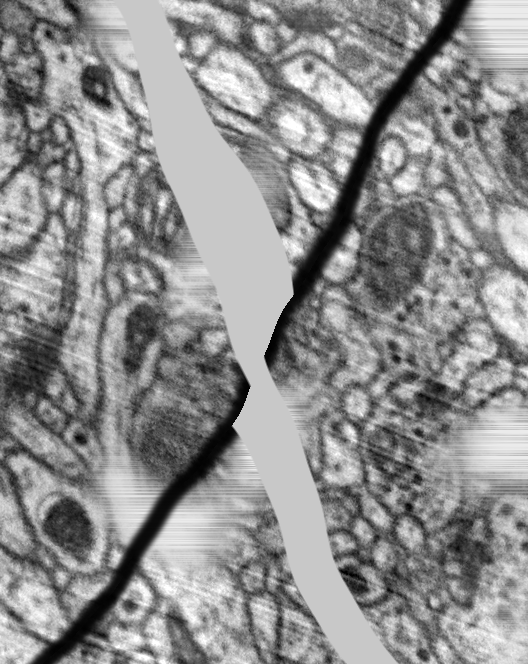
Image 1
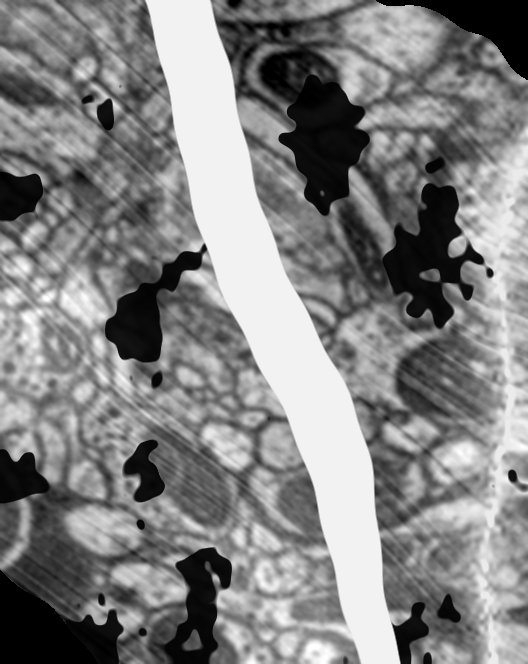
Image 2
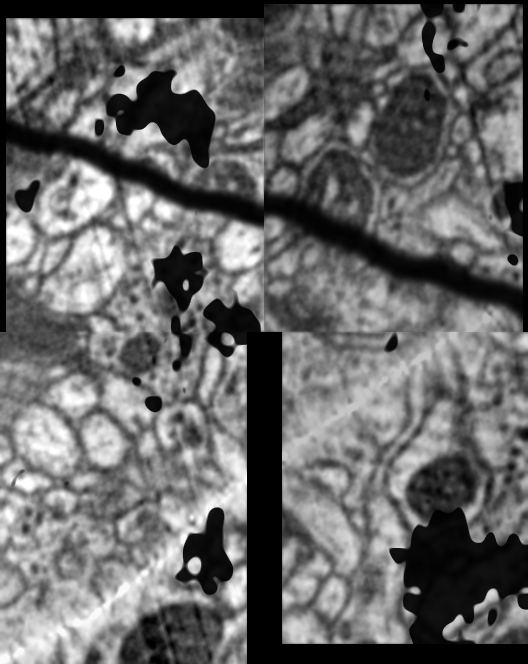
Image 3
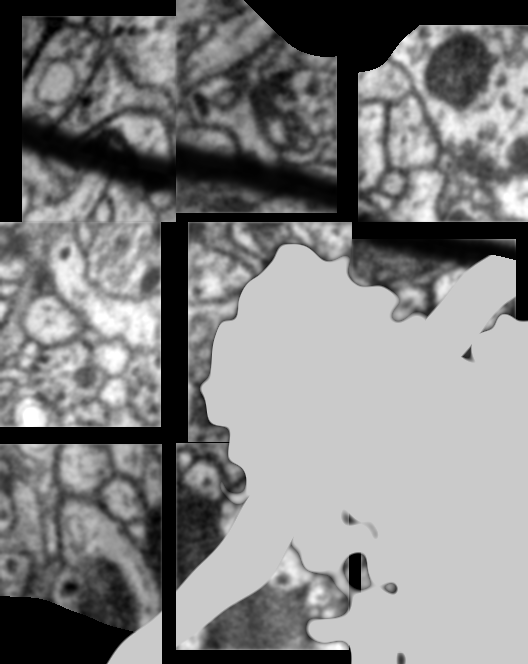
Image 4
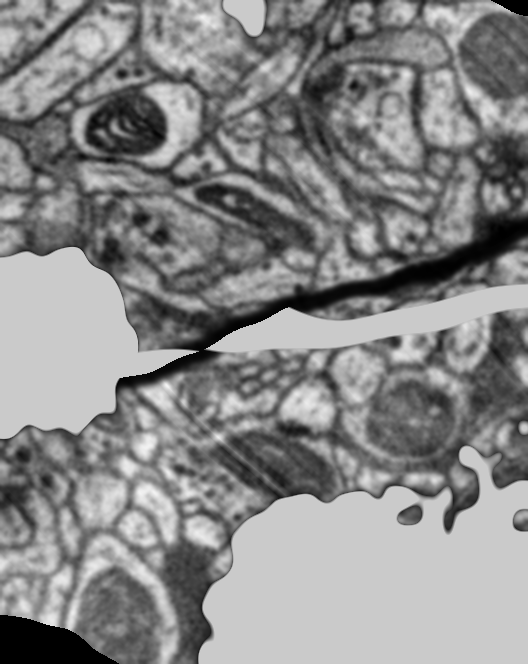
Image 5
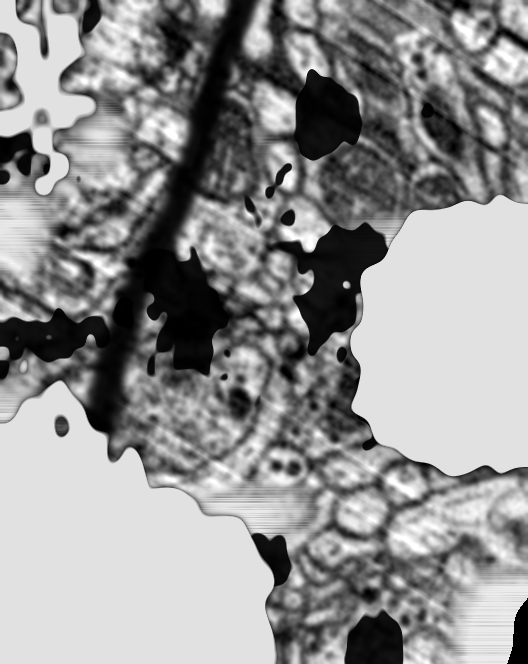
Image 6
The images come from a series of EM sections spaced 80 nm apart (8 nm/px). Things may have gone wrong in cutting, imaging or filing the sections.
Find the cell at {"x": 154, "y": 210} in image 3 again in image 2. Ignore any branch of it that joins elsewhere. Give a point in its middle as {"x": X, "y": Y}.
{"x": 265, "y": 540}

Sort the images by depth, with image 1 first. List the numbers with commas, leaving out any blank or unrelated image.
1, 2, 5, 4, 6, 3

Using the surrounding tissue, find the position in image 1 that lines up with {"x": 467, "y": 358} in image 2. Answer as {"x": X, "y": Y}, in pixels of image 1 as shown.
{"x": 144, "y": 211}

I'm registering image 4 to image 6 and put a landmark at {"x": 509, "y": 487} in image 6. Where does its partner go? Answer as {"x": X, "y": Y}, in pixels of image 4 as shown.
{"x": 145, "y": 599}

